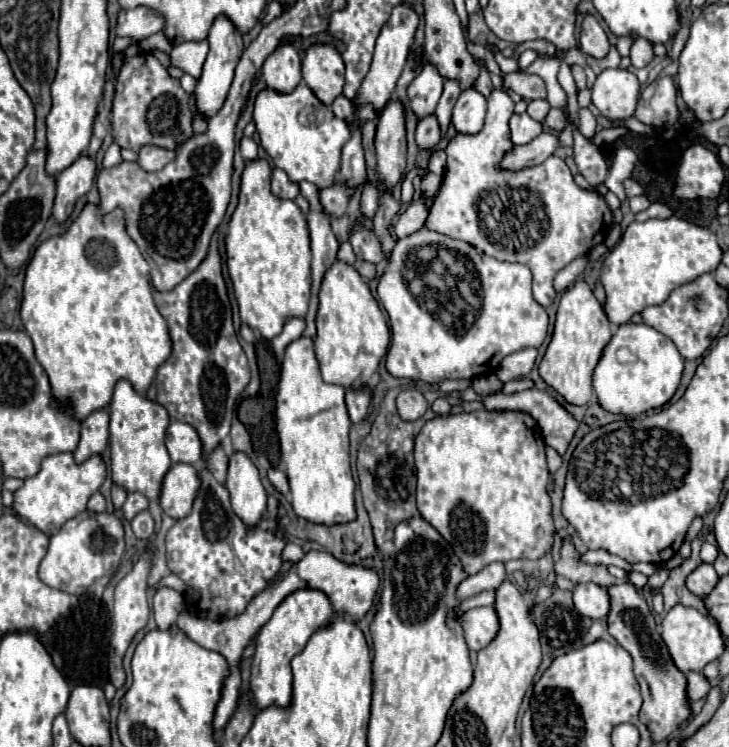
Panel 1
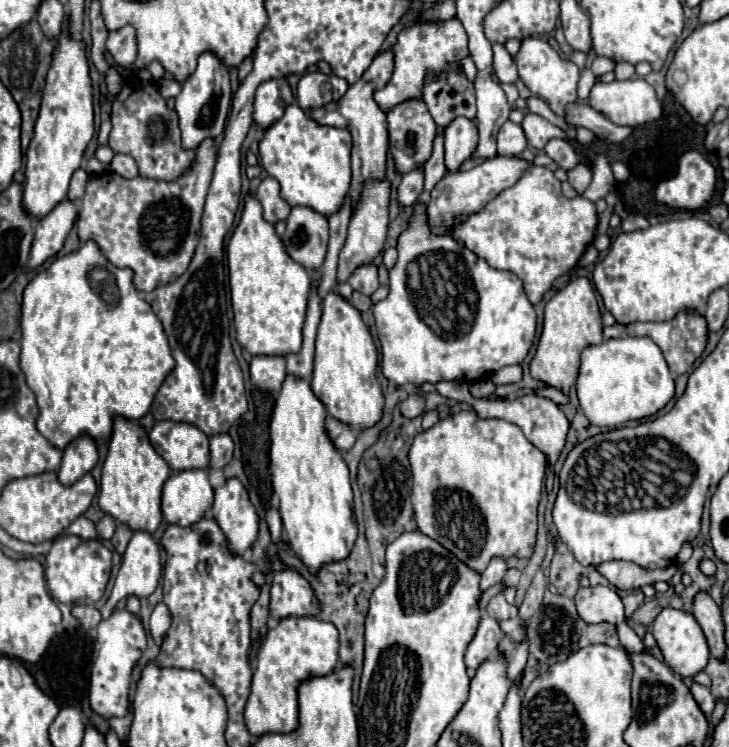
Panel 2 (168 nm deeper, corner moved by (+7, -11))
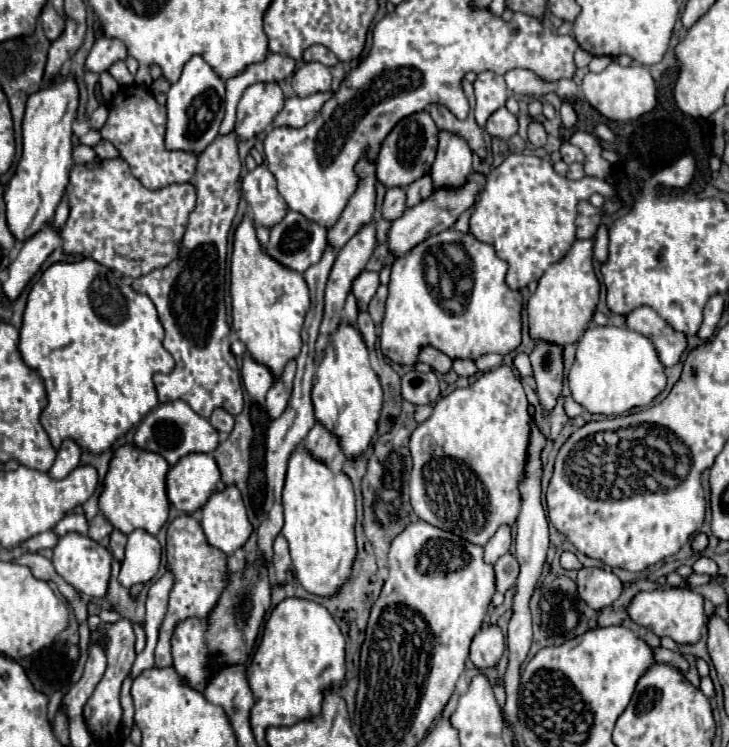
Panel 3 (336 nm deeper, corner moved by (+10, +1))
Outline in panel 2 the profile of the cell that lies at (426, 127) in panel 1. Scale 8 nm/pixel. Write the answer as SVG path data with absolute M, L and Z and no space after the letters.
M413 170L403 174L401 184L397 188L397 202L399 206L413 206L423 192L423 170Z

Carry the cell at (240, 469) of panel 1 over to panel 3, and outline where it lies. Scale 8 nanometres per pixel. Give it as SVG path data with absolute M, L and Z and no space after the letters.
M230 484L224 490L216 490L202 508L202 528L208 544L232 554L252 534L240 490Z

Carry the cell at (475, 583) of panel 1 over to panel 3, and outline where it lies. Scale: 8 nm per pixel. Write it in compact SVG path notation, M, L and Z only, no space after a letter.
M500 526L498 532L484 546L484 562L486 564L494 564L500 556L504 556L510 550L510 542L512 542L510 528L508 526Z

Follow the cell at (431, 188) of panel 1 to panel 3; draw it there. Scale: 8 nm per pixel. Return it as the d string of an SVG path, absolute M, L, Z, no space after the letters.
M444 230L416 244L404 256L398 256L392 264L388 298L384 318L380 326L380 348L386 358L394 364L414 366L422 348L432 346L444 352L448 358L470 358L478 360L484 354L510 354L520 346L522 334L522 294L510 290L506 284L508 264L500 260L492 246L476 240L472 234L458 230Z

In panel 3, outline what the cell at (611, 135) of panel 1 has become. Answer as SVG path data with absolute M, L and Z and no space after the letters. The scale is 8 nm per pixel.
M564 102L562 108L560 108L560 116L562 116L562 124L564 124L566 128L572 128L572 126L576 124L576 112L574 112L572 104Z

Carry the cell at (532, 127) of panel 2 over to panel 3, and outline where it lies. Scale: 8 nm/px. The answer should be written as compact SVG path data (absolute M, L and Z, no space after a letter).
M530 122L528 126L528 140L538 148L538 146L544 146L546 144L546 130L540 122Z

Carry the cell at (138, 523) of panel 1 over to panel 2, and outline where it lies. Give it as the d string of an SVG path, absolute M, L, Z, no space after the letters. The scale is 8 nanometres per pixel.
M133 532L133 538L123 554L123 564L117 574L113 592L107 604L101 608L103 620L111 616L115 604L127 596L149 596L157 588L161 578L159 544L147 532Z

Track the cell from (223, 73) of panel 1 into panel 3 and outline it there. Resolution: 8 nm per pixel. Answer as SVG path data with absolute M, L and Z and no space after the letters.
M192 56L184 66L180 80L174 82L168 90L166 148L190 150L202 154L202 150L218 136L218 128L224 118L224 100L226 100L224 80L214 72L214 68L202 56Z

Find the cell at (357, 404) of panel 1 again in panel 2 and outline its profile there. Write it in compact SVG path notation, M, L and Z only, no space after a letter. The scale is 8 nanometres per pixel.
M331 416L325 418L325 432L327 432L329 440L335 444L335 448L341 452L349 450L355 444L355 432L349 426L333 420Z

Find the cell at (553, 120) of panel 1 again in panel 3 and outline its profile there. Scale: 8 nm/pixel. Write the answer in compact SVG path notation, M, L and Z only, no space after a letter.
M562 142L560 154L562 154L562 160L564 160L566 164L574 164L574 162L582 162L582 160L584 160L582 150L576 148L576 146L570 144L570 142Z

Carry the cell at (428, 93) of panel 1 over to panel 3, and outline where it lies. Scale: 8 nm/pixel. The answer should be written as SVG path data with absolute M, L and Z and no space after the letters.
M426 110L402 118L388 132L388 136L380 146L380 154L376 160L376 178L384 182L386 188L390 186L406 188L408 184L412 184L412 180L418 180L420 176L424 176L424 172L430 170L436 156L436 144L438 144L438 128Z

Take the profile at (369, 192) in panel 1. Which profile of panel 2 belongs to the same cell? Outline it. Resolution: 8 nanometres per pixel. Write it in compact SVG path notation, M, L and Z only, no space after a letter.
M385 180L367 182L363 190L363 198L355 208L355 214L351 216L347 242L339 254L337 282L347 282L351 278L351 272L355 272L355 268L363 264L371 264L383 252L383 244L387 238L387 224L389 224L389 184Z

